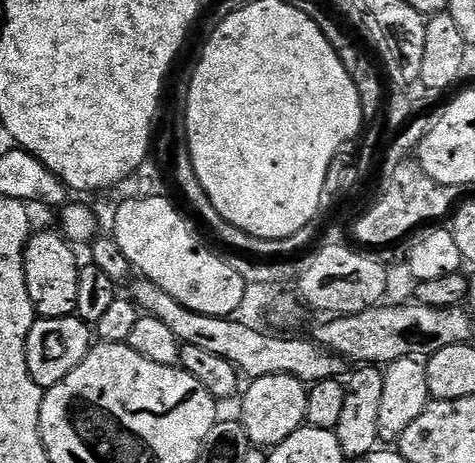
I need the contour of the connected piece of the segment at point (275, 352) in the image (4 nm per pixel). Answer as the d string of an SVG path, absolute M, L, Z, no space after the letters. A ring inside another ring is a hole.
M140 278L139 284L129 291L143 315L157 317L169 328L184 347L197 345L197 349L205 349L205 353L213 353L234 365L240 376L248 380L274 375L288 375L300 379L305 385L314 385L326 379L339 379L342 376L345 360L331 351L326 351L314 340L282 339L279 335L270 335L267 331L258 331L250 322L241 325L231 317L209 317L205 313L193 313L193 309L185 309L181 301L169 297L165 289L153 285L149 280Z

